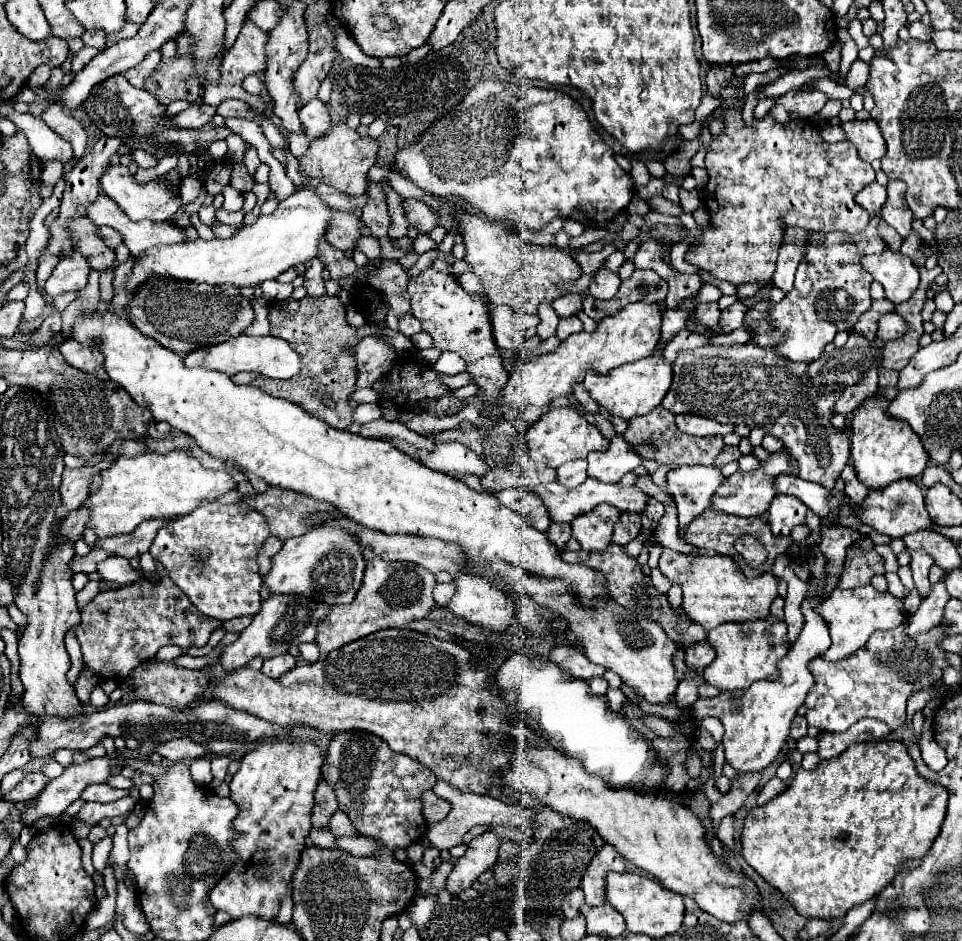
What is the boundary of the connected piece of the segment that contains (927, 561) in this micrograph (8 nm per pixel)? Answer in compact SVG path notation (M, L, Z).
M909 550L911 554L911 570L913 570L913 580L915 580L915 588L919 590L921 598L927 596L927 592L931 590L931 584L929 584L929 568L933 566L933 558L925 552L913 552Z

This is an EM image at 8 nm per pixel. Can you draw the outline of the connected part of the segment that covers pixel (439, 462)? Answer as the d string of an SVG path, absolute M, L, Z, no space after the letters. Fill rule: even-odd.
M385 438L385 440L389 440L401 452L417 458L427 468L435 472L443 472L457 480L471 476L471 474L483 476L483 472L487 472L489 468L473 450L469 450L461 442L435 442L433 450L423 450L401 438Z

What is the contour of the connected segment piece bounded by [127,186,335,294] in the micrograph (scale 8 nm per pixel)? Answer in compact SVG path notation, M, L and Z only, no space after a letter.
M299 188L287 200L281 200L277 210L269 216L259 216L253 226L241 228L235 236L227 240L197 240L185 244L169 244L167 248L153 248L141 256L133 274L127 282L127 292L131 294L147 276L171 276L177 280L195 280L207 284L235 284L257 286L263 280L277 278L281 272L299 266L319 254L319 242L325 238L329 222L335 210L329 208L323 198L311 188Z

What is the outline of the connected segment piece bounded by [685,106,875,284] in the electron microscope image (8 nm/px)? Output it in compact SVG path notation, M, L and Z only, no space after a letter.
M741 108L727 110L725 132L711 142L705 156L705 168L709 182L703 190L703 200L711 214L711 224L715 232L703 234L699 246L685 254L685 260L693 266L701 266L719 280L731 284L769 284L775 272L775 258L783 242L783 232L787 228L803 228L807 232L831 232L843 230L849 234L863 232L867 228L871 214L865 212L855 202L855 194L875 180L875 170L865 160L859 160L857 148L849 142L829 144L819 136L813 122L795 120L787 126L777 124L769 114L755 120L753 126L745 126L741 118Z

